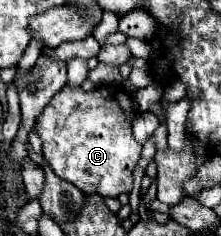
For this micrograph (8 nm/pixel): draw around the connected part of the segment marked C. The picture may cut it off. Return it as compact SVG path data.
M64 85L36 119L36 131L44 145L44 159L58 177L70 181L86 195L98 193L102 197L118 197L120 193L132 191L134 169L140 163L142 145L132 135L132 113L126 113L122 107L136 111L132 97L122 89L96 87L94 91L84 91L82 87Z

